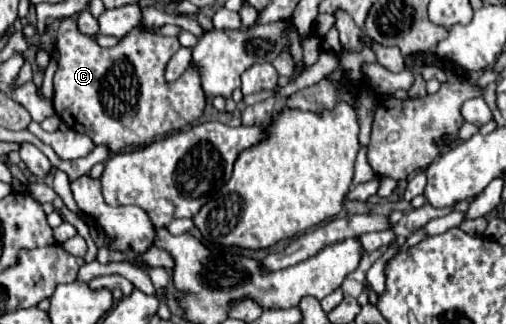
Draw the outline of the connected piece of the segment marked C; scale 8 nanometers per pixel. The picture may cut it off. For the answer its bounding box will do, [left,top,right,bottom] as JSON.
[53,17,207,155]

